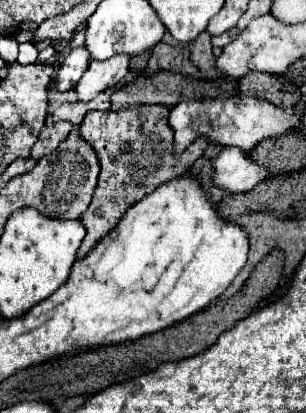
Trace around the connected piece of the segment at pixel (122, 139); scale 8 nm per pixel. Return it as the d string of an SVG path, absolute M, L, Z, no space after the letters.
M134 105L118 111L86 113L80 125L80 133L86 141L90 141L90 145L94 145L102 161L102 173L90 209L86 209L86 213L80 217L86 227L86 237L78 249L78 257L86 255L86 251L90 251L90 247L94 247L94 243L98 243L118 223L122 213L134 201L142 199L146 193L152 193L170 177L188 171L204 153L208 145L206 137L198 137L180 155L172 151L172 127L168 125L168 115L170 107L166 105Z

